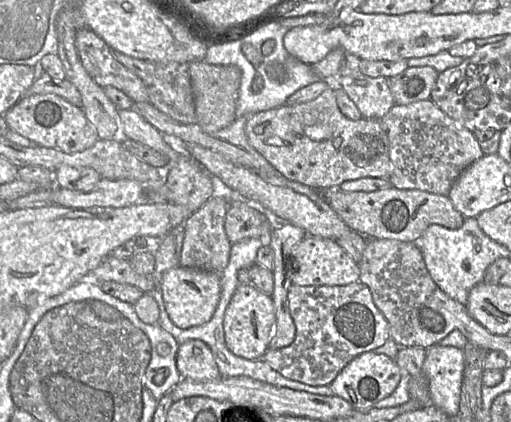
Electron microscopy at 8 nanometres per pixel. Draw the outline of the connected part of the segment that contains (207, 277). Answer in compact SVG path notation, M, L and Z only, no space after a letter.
M175 266L160 278L160 290L166 311L171 321L181 329L203 325L213 316L221 293L221 274Z

